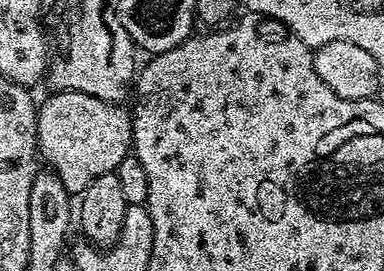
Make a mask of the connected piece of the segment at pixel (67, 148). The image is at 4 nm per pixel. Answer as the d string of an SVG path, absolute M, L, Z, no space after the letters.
M58 90L50 93L50 98L40 103L37 112L37 148L40 157L43 159L50 171L57 175L58 180L63 184L63 188L70 194L70 196L80 196L85 189L91 184L91 180L95 180L104 174L112 174L117 169L117 165L123 161L124 158L130 157L131 147L133 144L133 119L130 111L124 105L118 104L107 98L96 98L87 92L79 92L78 90Z

